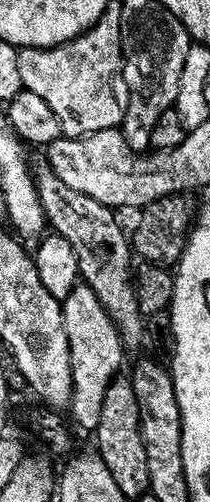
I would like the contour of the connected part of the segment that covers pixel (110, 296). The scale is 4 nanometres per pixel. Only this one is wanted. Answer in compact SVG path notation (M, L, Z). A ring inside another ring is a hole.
M46 159L34 161L33 173L48 227L58 237L69 241L77 256L80 279L94 292L115 322L124 349L128 353L137 351L147 340L146 321L139 310L139 299L134 287L133 266L131 270L133 248L128 235L126 232L124 234L114 216L114 209L84 193L69 189L60 182Z

